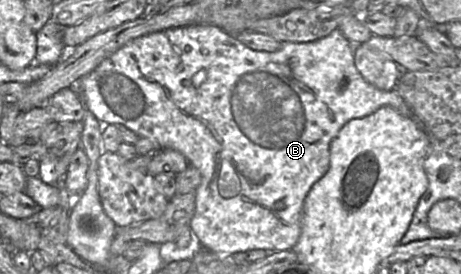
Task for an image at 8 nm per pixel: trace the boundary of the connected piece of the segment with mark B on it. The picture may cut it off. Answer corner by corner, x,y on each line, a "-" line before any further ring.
188,25
166,29
131,40
104,59
91,73
82,77
76,90
86,109
103,125
123,125
140,138
147,138
162,149
175,149
199,170
201,184
195,190
195,213
191,230
198,236
203,248
217,254
232,255
238,252
261,249
270,252
292,250
301,235
302,210
305,198
313,185
327,172
330,164
330,146
341,128
350,120
366,117
383,106
391,106
407,116
412,111
396,89
381,90
368,83
355,64
355,45
340,29
312,42
282,43
276,52
256,51
241,43
235,35
215,25

